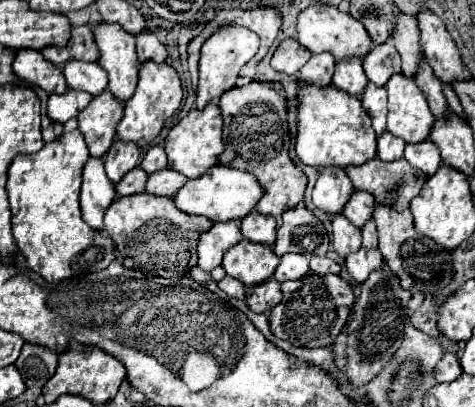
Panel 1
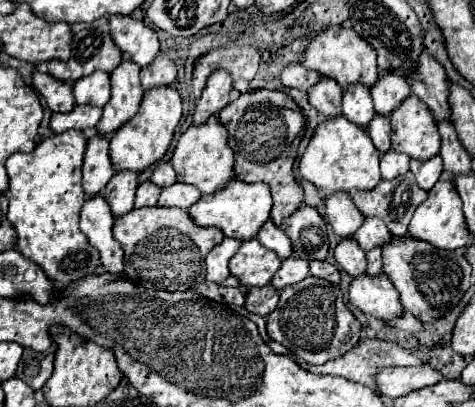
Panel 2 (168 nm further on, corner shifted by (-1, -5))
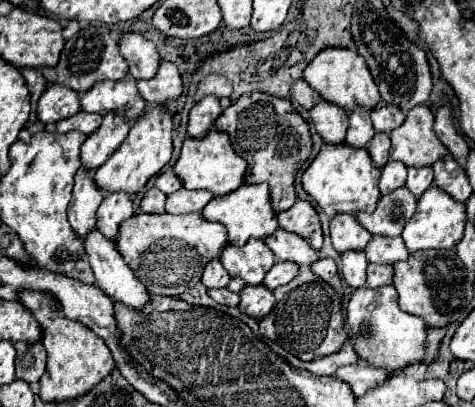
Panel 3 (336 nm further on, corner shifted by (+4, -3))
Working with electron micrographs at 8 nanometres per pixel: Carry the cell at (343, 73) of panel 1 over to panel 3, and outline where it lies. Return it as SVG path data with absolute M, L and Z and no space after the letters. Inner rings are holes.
M355 109L349 115L349 129L347 129L347 145L353 149L365 149L371 143L371 137L375 135L375 129L369 119L367 109Z

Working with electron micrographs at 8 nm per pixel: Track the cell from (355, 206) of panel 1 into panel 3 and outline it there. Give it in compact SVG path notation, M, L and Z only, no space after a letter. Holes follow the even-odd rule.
M373 237L373 241L365 249L367 261L379 265L395 265L399 261L407 261L409 251L401 237Z

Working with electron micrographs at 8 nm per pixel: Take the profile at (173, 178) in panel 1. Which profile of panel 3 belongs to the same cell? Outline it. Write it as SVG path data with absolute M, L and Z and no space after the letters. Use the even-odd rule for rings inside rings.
M179 189L177 193L167 197L167 213L181 215L181 213L201 213L203 205L207 205L213 199L213 193L207 191L187 191Z

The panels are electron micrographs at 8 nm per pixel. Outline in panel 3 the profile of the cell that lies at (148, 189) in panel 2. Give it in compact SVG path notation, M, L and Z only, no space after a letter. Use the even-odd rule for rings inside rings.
M153 187L153 189L149 189L147 191L147 195L143 197L143 201L141 201L141 211L143 213L165 213L165 199L167 199L167 195L165 193L161 193L157 187Z

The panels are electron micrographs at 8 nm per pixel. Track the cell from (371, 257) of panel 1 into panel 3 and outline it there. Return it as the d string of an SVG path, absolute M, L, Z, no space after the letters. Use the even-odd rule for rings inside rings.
M391 285L381 289L355 289L347 307L347 323L351 327L353 349L371 367L383 369L387 375L401 373L425 359L427 323L415 315L403 313L397 305L397 297L397 289Z

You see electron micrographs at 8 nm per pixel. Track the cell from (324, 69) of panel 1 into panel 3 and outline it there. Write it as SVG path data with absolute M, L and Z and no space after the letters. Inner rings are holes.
M321 101L315 105L311 111L313 125L317 133L323 137L325 143L345 143L345 133L347 133L347 113L327 101Z

